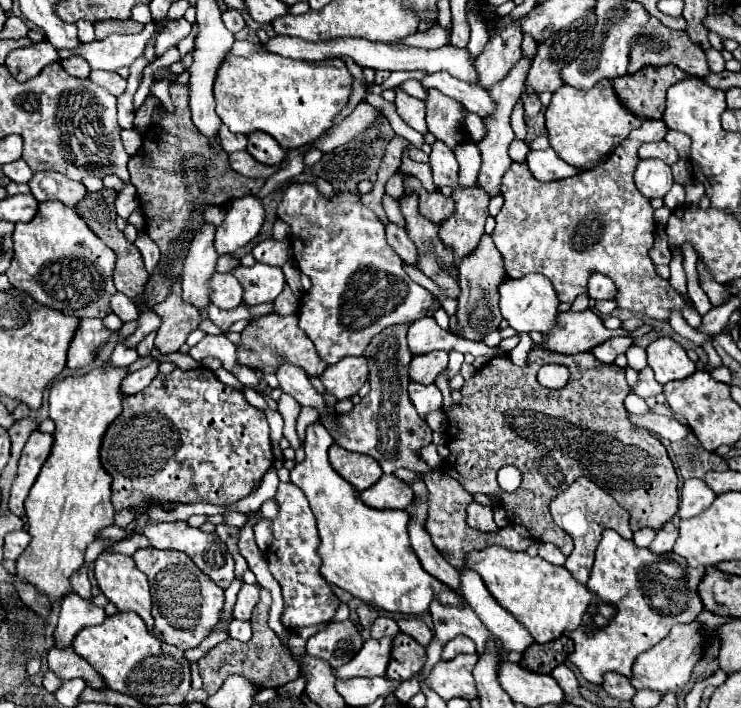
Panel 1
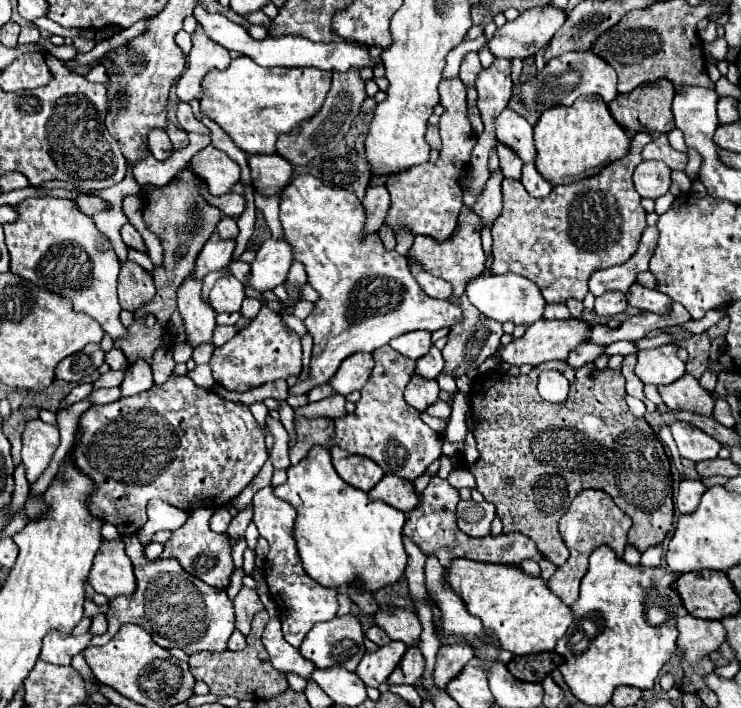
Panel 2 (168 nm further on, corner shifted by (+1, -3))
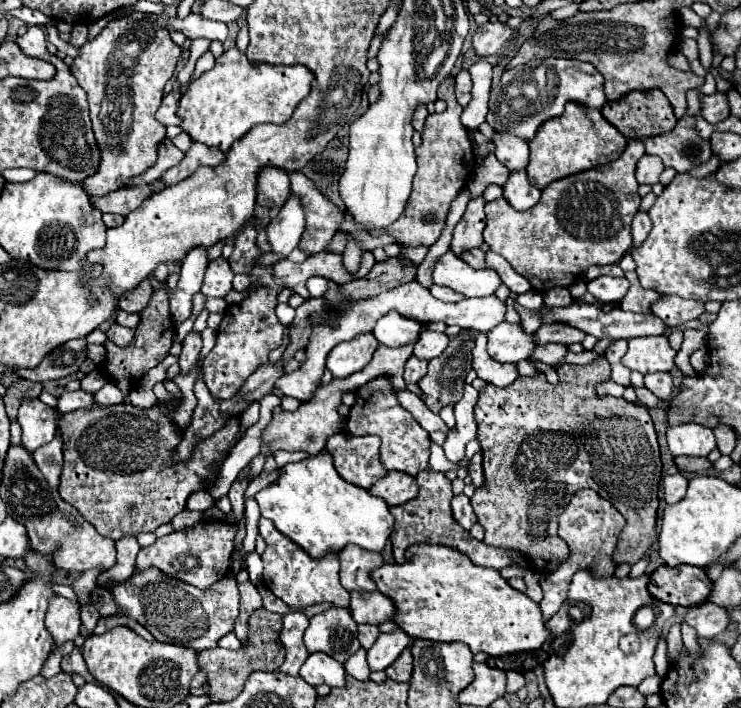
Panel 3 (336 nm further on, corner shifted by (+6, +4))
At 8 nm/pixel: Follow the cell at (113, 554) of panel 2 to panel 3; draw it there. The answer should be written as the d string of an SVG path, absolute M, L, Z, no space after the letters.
M10 444L2 470L2 500L6 502L8 516L22 522L28 530L30 548L38 554L50 554L56 568L84 572L90 568L112 568L116 564L116 548L110 538L102 538L90 522L78 514L74 506L62 502L56 488L50 488L34 458L22 444Z

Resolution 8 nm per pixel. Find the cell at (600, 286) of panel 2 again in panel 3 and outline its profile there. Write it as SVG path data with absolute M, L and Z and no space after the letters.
M636 212L634 220L632 220L632 238L634 238L634 246L640 246L642 240L646 240L646 236L652 230L652 220L648 216L648 212Z

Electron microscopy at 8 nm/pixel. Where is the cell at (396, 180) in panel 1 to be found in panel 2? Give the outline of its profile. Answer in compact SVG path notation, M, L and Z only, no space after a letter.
M369 187L365 199L361 201L365 211L367 211L367 223L365 223L365 231L373 233L379 231L379 227L383 225L385 217L387 217L387 209L391 207L391 195L387 193L385 187Z

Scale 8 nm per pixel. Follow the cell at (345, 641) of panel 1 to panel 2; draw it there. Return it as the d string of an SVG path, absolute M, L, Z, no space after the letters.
M343 615L343 617L333 617L327 623L319 623L315 625L303 645L299 647L301 655L307 657L309 661L313 661L319 669L329 669L329 667L343 667L347 671L355 671L357 663L361 661L363 653L365 653L365 645L363 645L363 629L361 623L355 615Z

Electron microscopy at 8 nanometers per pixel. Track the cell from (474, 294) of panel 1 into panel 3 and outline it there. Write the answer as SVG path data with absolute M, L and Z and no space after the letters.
M462 330L456 338L452 338L452 342L448 344L448 348L442 352L442 356L436 356L428 362L428 372L422 378L422 382L418 382L420 392L422 392L422 402L426 404L428 410L432 410L434 414L438 414L444 406L454 406L462 394L464 394L464 378L466 374L472 370L472 340L466 334L466 330Z

